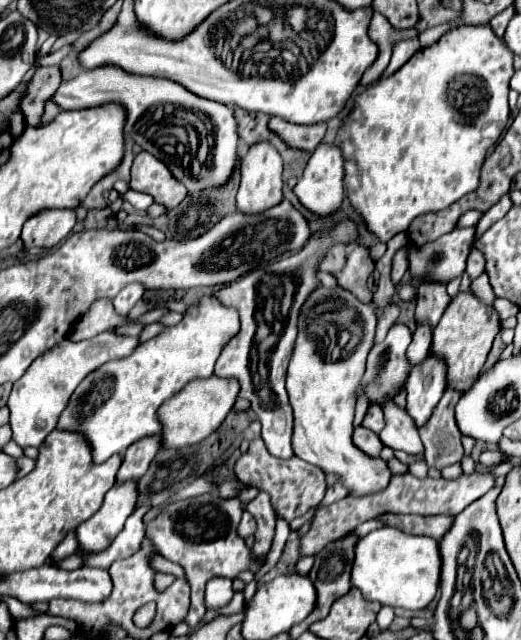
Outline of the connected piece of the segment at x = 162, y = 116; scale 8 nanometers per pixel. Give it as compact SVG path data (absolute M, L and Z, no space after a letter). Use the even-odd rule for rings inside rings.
M104 65L92 71L82 71L70 81L62 81L52 101L66 111L90 109L106 103L122 105L126 109L126 135L164 161L172 175L176 175L190 193L224 187L240 161L234 111L224 103L196 97L186 87L180 87L180 83L168 79L128 75L126 71L120 71L120 67Z

